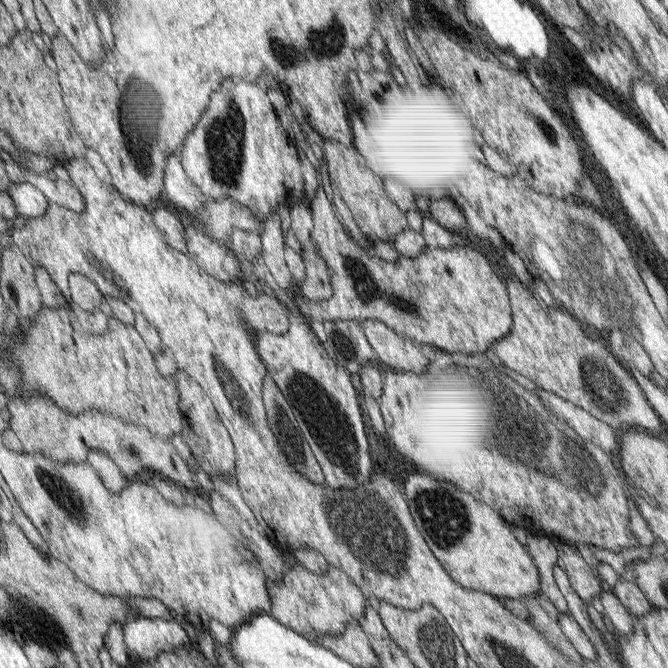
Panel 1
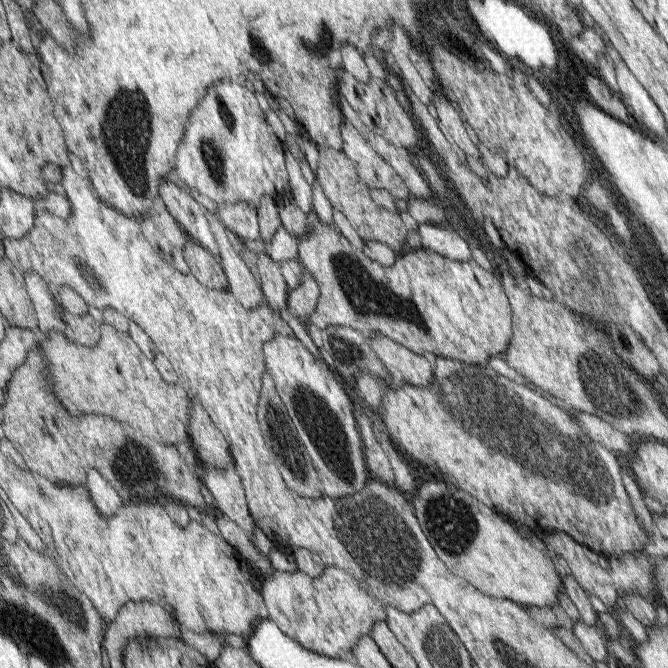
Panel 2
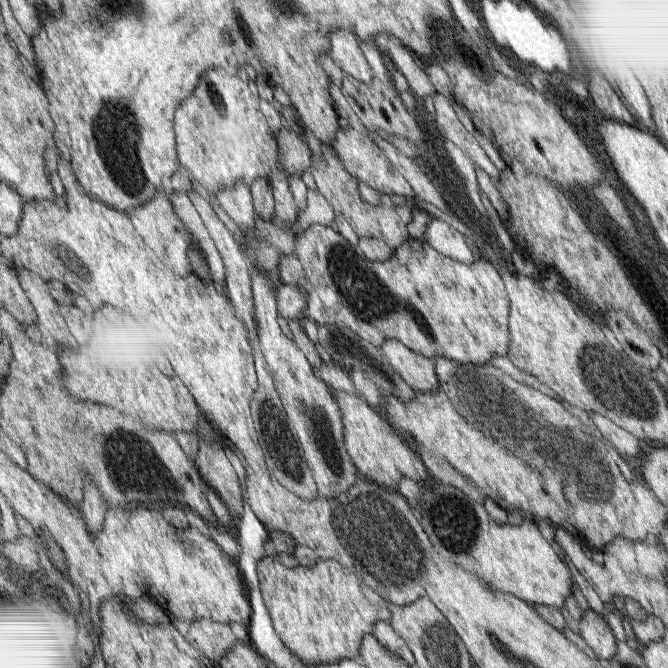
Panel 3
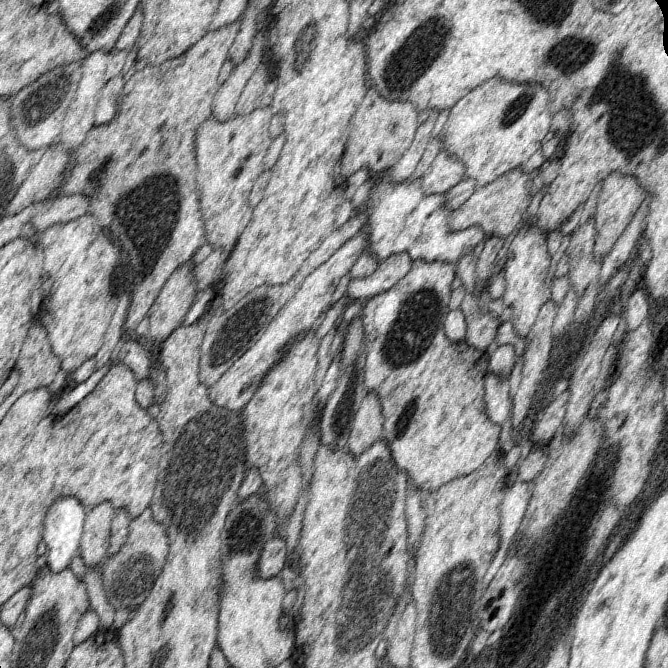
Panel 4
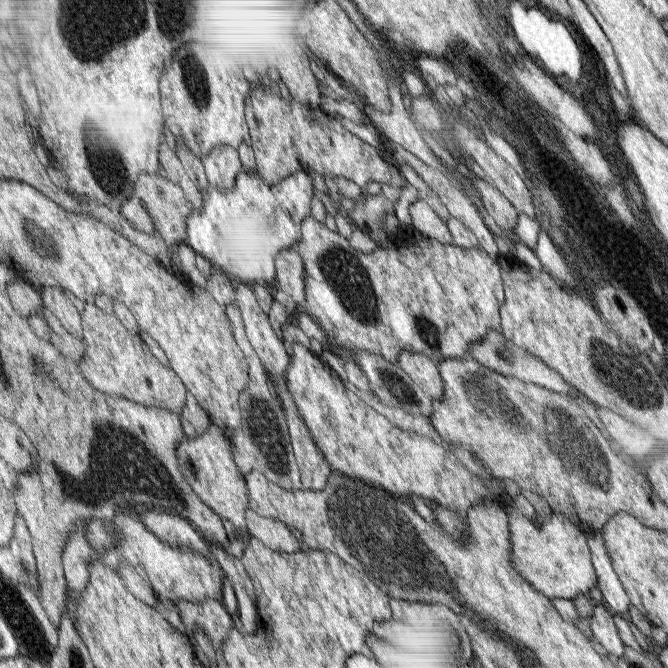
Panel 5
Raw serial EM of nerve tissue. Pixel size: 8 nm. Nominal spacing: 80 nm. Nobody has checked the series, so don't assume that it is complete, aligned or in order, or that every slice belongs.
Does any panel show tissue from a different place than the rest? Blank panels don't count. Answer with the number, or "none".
none

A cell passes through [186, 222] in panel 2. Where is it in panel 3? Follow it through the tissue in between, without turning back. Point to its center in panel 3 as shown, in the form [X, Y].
[190, 215]

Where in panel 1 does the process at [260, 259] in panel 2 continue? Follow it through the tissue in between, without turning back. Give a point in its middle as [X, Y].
[273, 247]

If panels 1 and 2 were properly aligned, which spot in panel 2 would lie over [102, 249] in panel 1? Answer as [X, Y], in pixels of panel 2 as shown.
[101, 265]

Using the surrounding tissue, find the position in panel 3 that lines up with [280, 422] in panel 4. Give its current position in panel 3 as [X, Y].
[374, 444]

